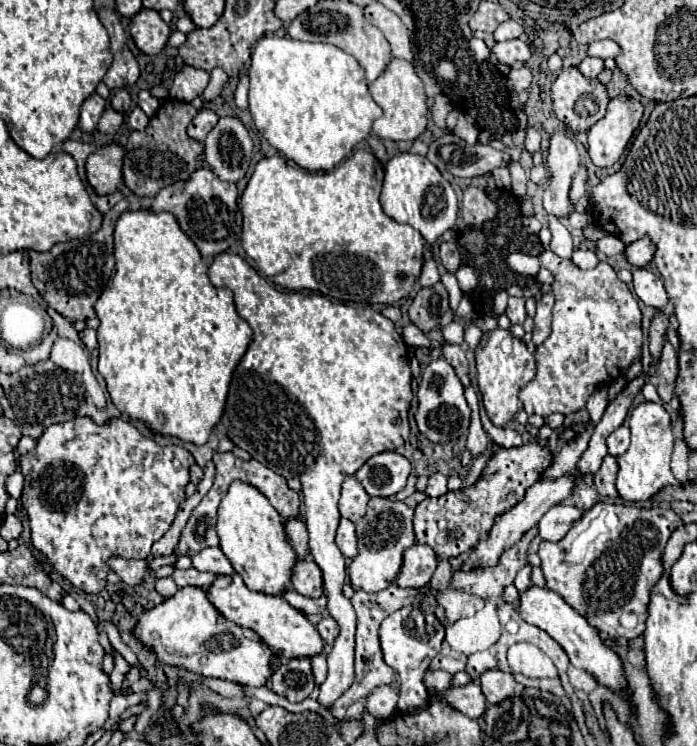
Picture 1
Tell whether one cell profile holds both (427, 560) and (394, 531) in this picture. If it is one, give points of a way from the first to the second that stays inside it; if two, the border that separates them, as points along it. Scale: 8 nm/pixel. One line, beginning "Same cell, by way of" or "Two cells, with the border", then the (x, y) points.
Two cells, with the border (395, 582), (402, 565), (403, 553), (409, 547), (415, 545), (416, 542)

